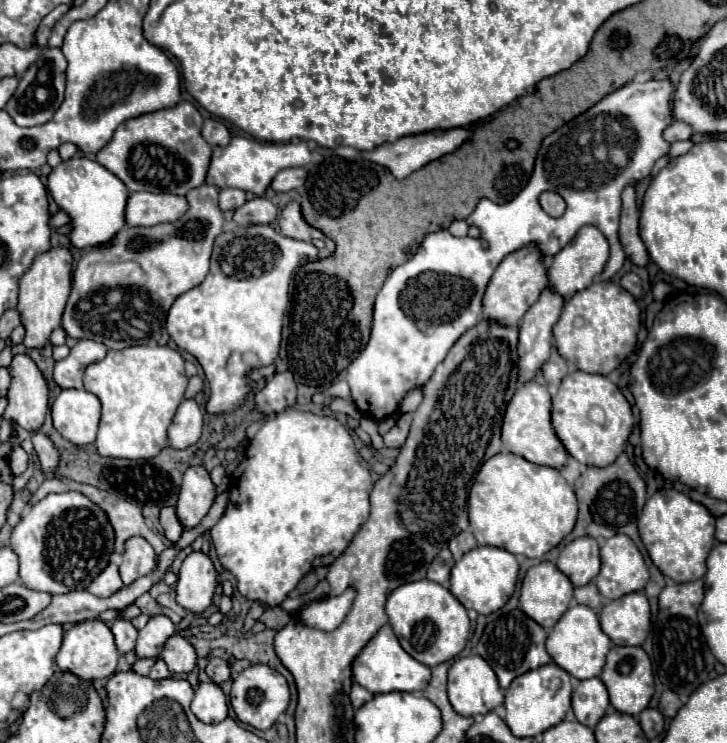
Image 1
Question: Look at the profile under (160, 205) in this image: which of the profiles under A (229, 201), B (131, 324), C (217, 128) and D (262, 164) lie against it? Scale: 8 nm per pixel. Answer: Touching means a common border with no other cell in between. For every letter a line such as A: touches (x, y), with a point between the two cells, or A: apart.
A: apart
B: touches (163, 222)
C: apart
D: apart

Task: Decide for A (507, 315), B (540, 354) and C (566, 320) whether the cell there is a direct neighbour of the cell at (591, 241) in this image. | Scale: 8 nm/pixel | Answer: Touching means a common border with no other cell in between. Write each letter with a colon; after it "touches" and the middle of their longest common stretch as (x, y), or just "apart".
A: touches (547, 272)
B: touches (556, 291)
C: touches (582, 290)

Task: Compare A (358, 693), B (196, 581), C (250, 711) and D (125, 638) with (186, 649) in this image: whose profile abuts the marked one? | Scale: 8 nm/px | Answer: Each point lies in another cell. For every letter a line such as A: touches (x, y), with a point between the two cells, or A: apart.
A: apart
B: apart
C: apart
D: apart

